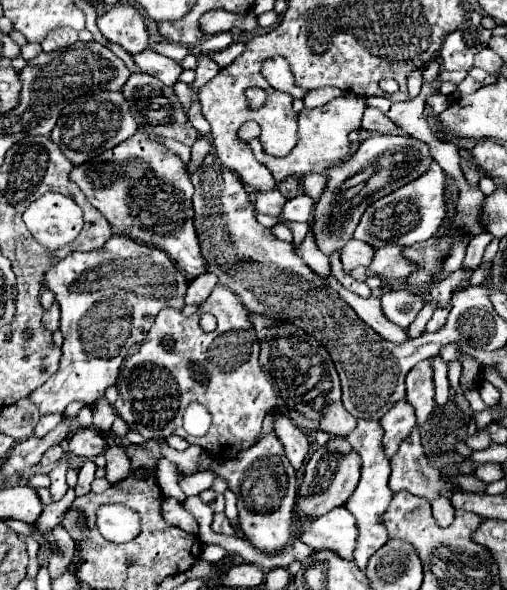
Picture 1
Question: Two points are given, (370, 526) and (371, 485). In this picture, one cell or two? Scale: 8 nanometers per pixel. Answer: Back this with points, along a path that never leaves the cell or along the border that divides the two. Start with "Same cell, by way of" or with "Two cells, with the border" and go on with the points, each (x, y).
Same cell, by way of (361, 506)

